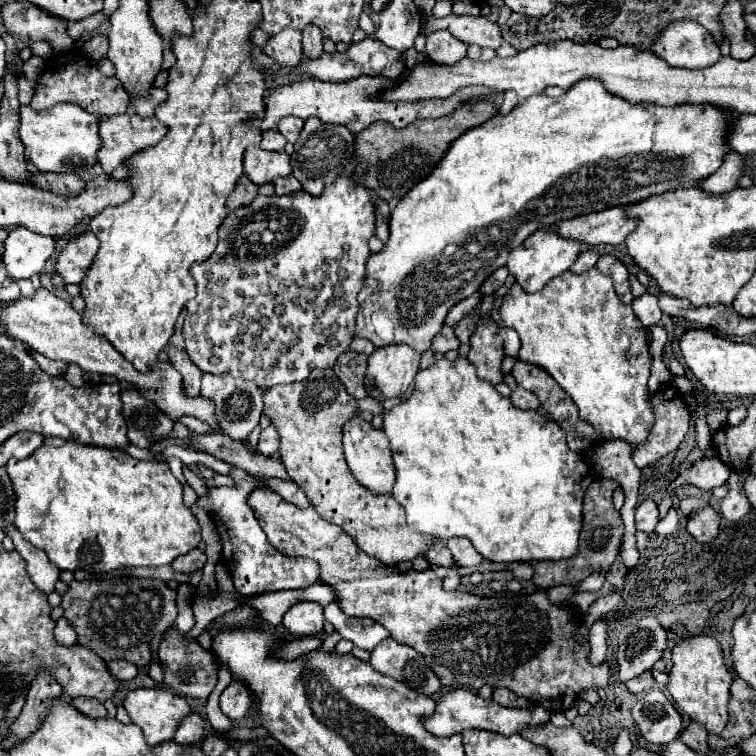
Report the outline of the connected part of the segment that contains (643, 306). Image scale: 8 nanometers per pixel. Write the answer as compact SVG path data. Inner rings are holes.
M645 293L643 297L635 299L631 305L633 305L633 311L635 311L635 315L639 317L639 321L641 321L645 327L657 325L657 323L661 321L661 315L663 315L663 311L659 309L657 295Z

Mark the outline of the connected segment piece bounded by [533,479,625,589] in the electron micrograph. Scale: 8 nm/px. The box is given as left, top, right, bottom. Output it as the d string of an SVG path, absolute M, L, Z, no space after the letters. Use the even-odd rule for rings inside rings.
M601 479L601 481L593 481L589 491L585 493L585 511L583 511L583 531L581 531L581 551L579 555L575 555L573 559L565 559L565 561L557 561L557 563L535 563L535 575L533 575L533 583L541 589L551 589L557 585L579 585L585 577L589 577L595 571L607 573L611 569L611 565L615 563L619 551L621 551L621 543L623 543L623 533L625 533L625 525L621 521L621 515L617 511L615 517L615 507L613 507L613 491L619 485L611 479Z

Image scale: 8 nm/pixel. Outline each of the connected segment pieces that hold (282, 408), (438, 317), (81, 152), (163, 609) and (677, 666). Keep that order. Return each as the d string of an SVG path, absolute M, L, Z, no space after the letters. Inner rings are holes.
M315 371L313 381L301 381L293 385L277 385L267 389L265 393L265 415L271 417L273 425L277 427L281 435L281 461L291 477L307 495L309 503L315 507L315 511L327 519L329 523L339 525L367 555L373 555L381 563L399 563L399 561L411 561L417 555L425 555L427 547L435 541L429 539L429 535L417 535L417 531L409 529L405 523L405 513L399 507L399 503L391 495L381 495L365 489L357 483L357 479L351 475L347 461L343 457L343 443L341 443L341 427L357 413L357 401L345 391L345 385L333 371Z
M581 79L571 89L567 89L561 97L547 97L545 93L533 95L533 97L521 101L509 115L497 115L497 117L489 119L485 125L479 125L473 131L467 131L465 135L461 135L461 139L457 139L457 143L453 143L449 147L449 151L441 159L441 167L433 169L433 175L429 175L429 179L423 179L421 183L417 183L417 187L413 187L413 191L409 191L401 199L401 203L393 209L391 223L389 223L389 231L391 231L389 243L385 245L385 249L381 253L371 255L367 259L369 279L367 279L365 291L361 291L361 295L359 295L361 311L357 317L357 335L373 341L375 347L405 343L419 353L427 351L431 347L433 337L441 331L447 311L461 299L479 291L481 283L493 271L497 271L499 267L503 267L507 263L507 253L513 247L519 247L537 229L547 229L553 223L559 223L559 221L565 221L571 217L579 217L579 215L587 215L587 213L595 213L595 211L605 211L609 207L633 205L651 195L659 195L669 189L683 187L683 185L695 185L701 179L713 175L721 167L725 155L731 151L727 147L727 135L731 131L729 115L731 115L731 111L715 107L715 105L707 105L707 103L705 105L683 103L683 105L675 105L675 107L661 107L661 105L653 105L649 101L633 103L633 101L625 101L619 95L613 95L611 91L607 91L599 79ZM373 315L377 315L377 319L387 319L393 325L393 337L377 335L377 331L373 327Z
M59 103L45 111L35 111L29 105L19 107L19 139L25 145L25 157L43 173L77 173L83 181L91 181L99 177L103 171L97 163L97 151L101 147L101 139L97 135L97 123L99 115L89 115L87 111L81 111L81 107L71 103Z
M105 577L105 579L93 579L93 581L71 581L69 591L61 597L63 617L73 625L77 633L77 643L83 647L89 647L93 653L97 653L105 663L109 661L129 661L137 667L147 667L151 663L151 639L155 635L163 635L177 617L177 605L175 605L177 593L169 589L163 581L157 579L139 579L139 577Z
M697 635L679 641L679 645L673 647L673 667L669 671L669 693L677 707L689 715L693 721L699 721L707 727L709 733L721 733L727 721L727 701L731 697L731 673L727 671L723 663L723 651L721 643L715 637Z

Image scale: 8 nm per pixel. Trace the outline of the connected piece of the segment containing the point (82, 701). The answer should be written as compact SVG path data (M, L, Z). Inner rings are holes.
M77 697L71 701L75 709L79 709L83 715L93 717L93 719L103 719L107 717L107 711L103 707L103 703L99 703L97 699L87 699L87 697Z

